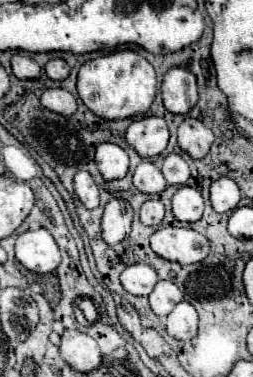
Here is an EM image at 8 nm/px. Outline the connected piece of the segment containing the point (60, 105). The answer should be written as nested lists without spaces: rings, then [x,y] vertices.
[[[45,89],[45,93],[41,95],[41,105],[53,113],[59,115],[73,115],[77,109],[75,97],[67,91],[67,89]]]

